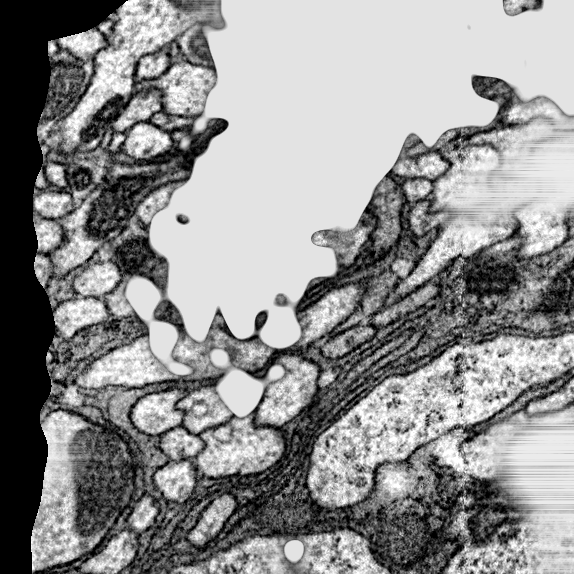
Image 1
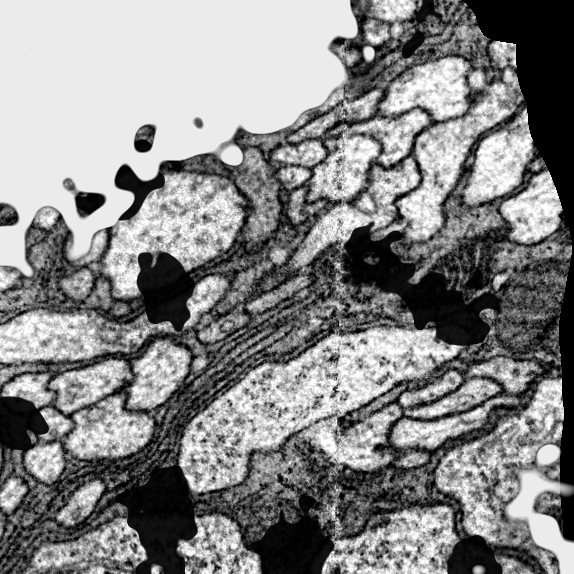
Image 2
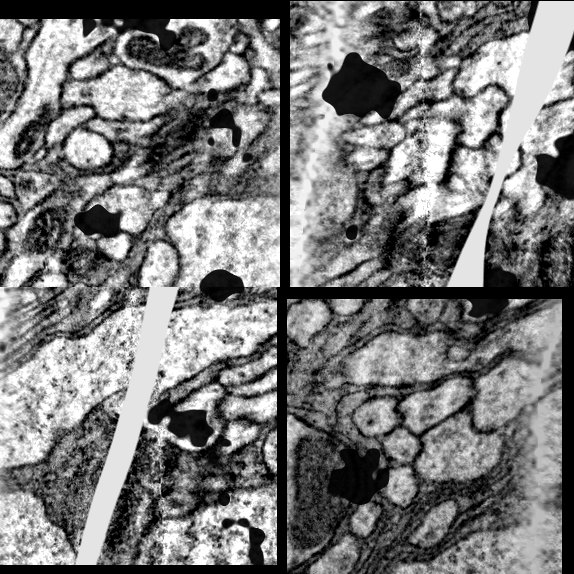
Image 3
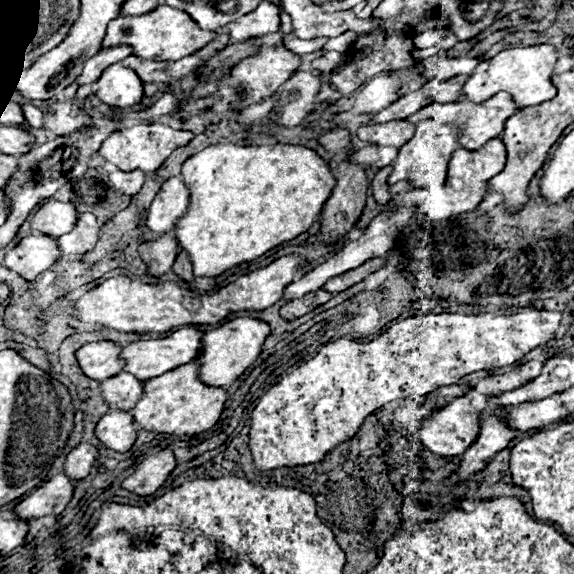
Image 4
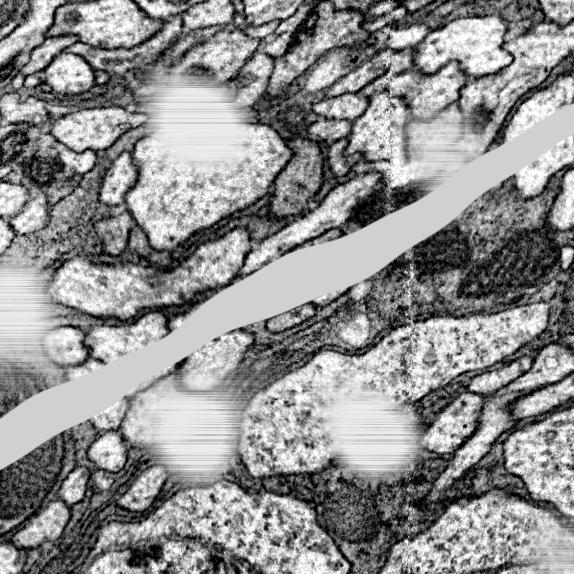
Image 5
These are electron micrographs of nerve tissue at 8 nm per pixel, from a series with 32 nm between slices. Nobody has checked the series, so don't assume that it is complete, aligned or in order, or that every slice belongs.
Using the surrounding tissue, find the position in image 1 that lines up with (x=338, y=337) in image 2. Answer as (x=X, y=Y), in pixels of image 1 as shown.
(x=462, y=351)

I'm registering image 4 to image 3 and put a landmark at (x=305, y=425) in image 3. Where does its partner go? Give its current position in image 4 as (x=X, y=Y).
(x=28, y=359)

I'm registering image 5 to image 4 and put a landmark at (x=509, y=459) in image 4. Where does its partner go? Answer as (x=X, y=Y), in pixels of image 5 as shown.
(x=502, y=448)

